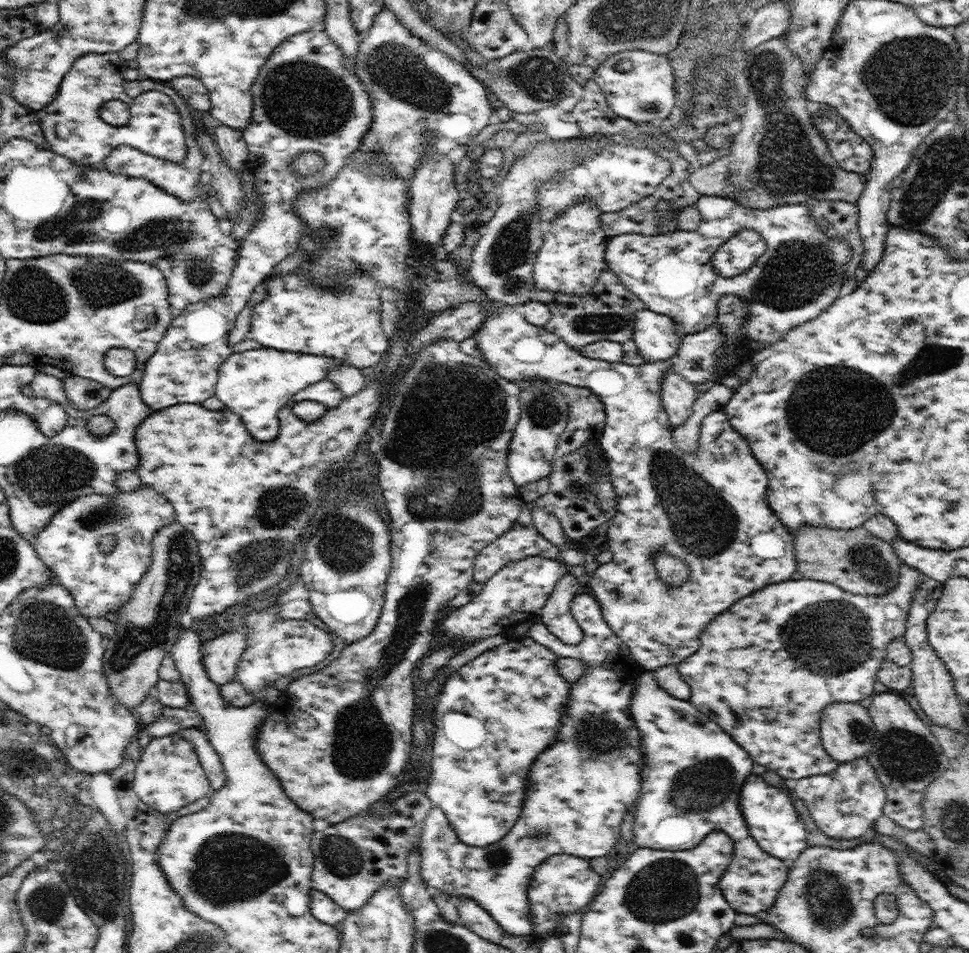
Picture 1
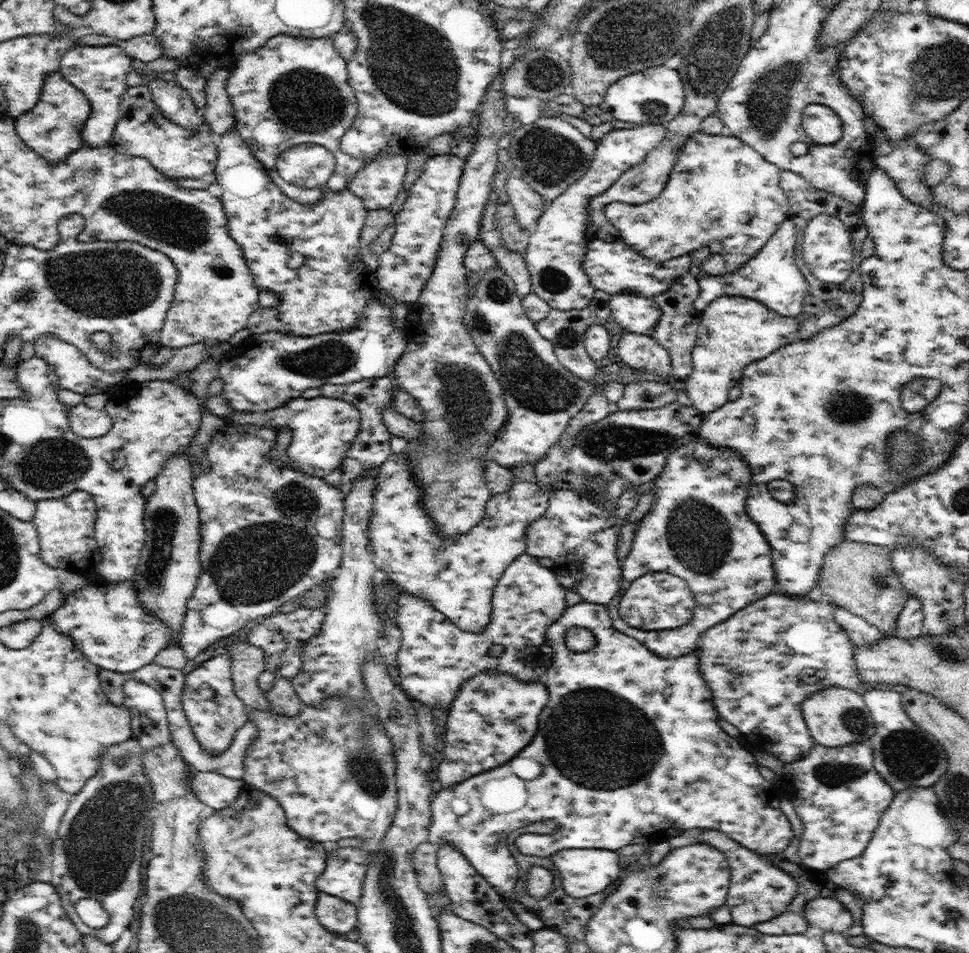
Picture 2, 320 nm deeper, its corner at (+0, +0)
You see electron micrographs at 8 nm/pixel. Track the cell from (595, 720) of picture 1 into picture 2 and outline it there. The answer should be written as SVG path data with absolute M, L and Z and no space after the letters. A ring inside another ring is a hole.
M584 601L566 607L563 615L548 627L547 640L554 648L554 659L552 659L552 665L550 665L545 679L549 699L539 717L538 734L534 736L522 752L516 755L516 758L510 759L508 764L504 763L498 768L481 772L464 780L464 782L460 782L460 784L456 784L456 786L452 786L452 788L448 788L448 790L438 792L436 797L431 799L433 821L429 828L428 841L440 847L442 843L452 843L459 851L462 851L468 862L495 888L502 898L514 899L515 901L519 901L515 896L514 888L519 868L516 859L507 848L507 836L516 828L549 818L556 824L555 832L552 834L534 834L531 832L520 834L514 842L520 853L530 856L550 857L555 852L566 848L603 848L616 851L628 846L628 844L644 844L644 842L658 844L658 842L668 841L671 837L680 836L685 830L696 830L698 828L710 828L725 832L732 840L760 855L778 854L786 850L786 847L793 841L795 834L789 818L781 809L782 791L776 784L768 782L757 772L758 756L746 746L740 745L736 738L722 730L719 723L720 716L714 708L710 688L708 688L706 680L702 680L702 674L698 672L698 649L686 654L686 656L672 658L672 660L660 658L654 652L650 652L646 645L639 640L614 628L605 605ZM573 626L587 628L594 635L595 645L592 650L572 652L570 648L566 648L566 633ZM626 702L632 708L636 708L638 712L644 712L644 724L642 724L642 716L628 716L628 704Z

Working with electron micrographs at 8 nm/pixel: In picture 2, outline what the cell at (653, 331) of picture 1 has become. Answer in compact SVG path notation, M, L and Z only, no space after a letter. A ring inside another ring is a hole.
M628 293L610 295L611 316L624 331L651 336L662 310L654 300L644 297Z

